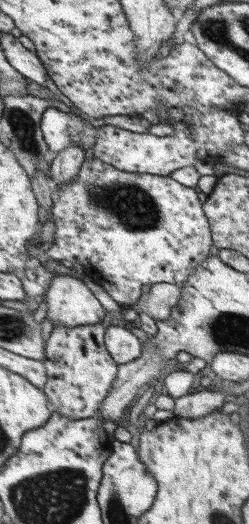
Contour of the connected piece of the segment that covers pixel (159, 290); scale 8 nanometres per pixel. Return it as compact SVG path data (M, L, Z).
M162 282L155 284L149 293L137 302L136 305L128 306L135 315L135 308L139 306L139 312L146 312L157 321L170 319L174 314L174 309L179 306L184 296L184 286L182 284L172 284Z

